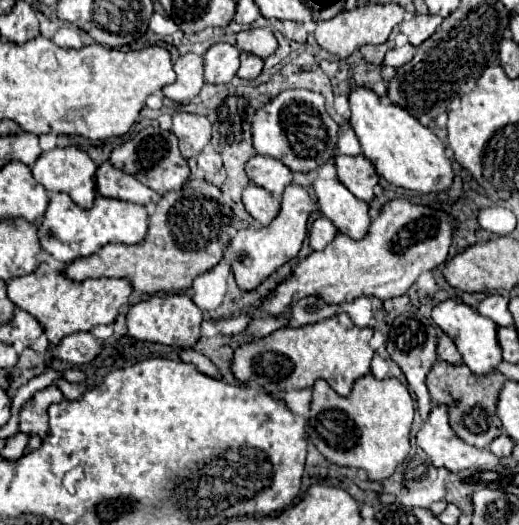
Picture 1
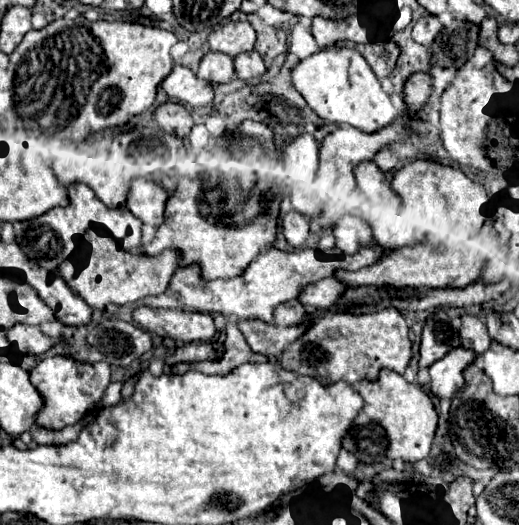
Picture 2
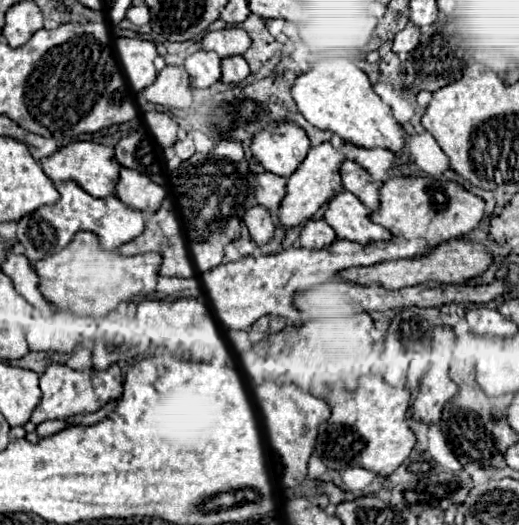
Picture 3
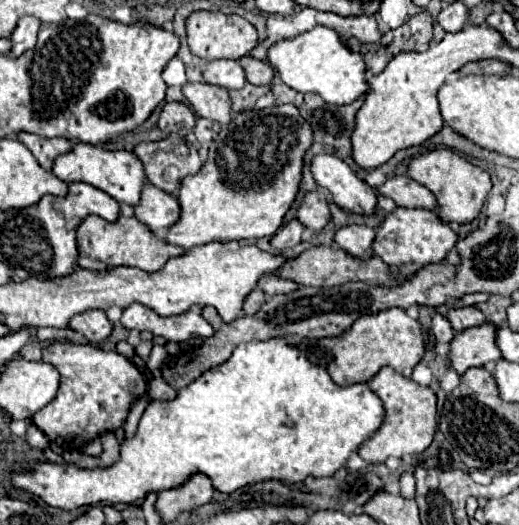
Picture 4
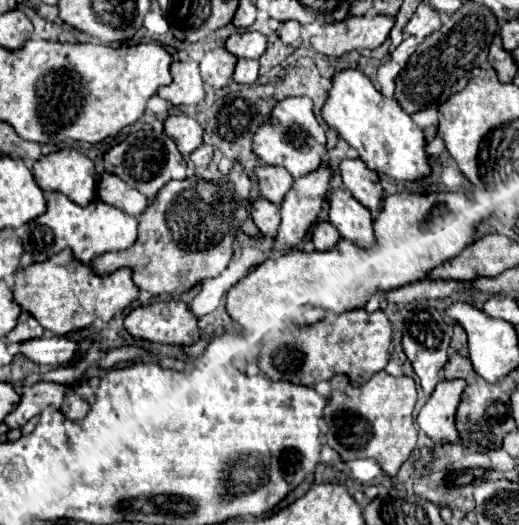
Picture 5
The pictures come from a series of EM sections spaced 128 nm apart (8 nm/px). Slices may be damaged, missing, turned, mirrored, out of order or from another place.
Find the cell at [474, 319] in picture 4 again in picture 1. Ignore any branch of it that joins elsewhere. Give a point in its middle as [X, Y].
[447, 351]

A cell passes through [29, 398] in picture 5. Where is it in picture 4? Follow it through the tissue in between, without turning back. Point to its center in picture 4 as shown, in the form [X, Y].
[97, 387]

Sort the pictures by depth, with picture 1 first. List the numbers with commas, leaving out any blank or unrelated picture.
1, 5, 3, 2, 4

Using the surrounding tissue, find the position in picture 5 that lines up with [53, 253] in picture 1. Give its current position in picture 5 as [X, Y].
[48, 257]

